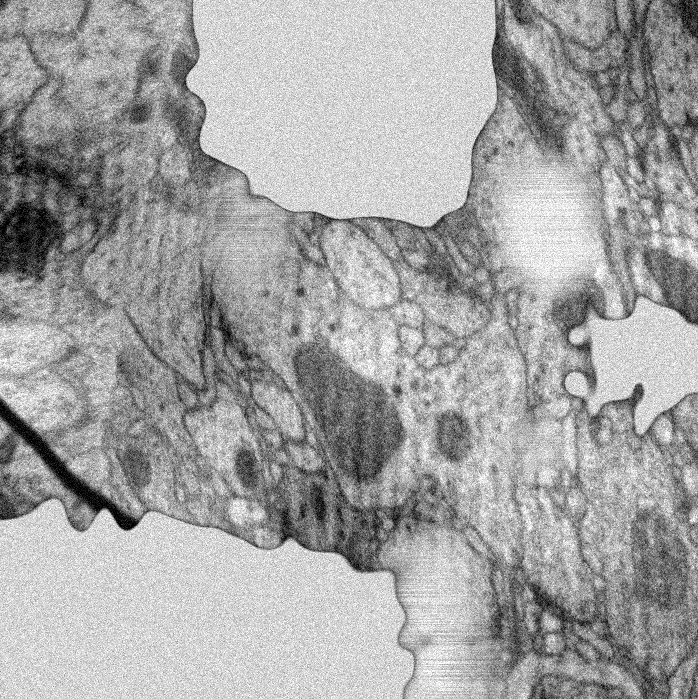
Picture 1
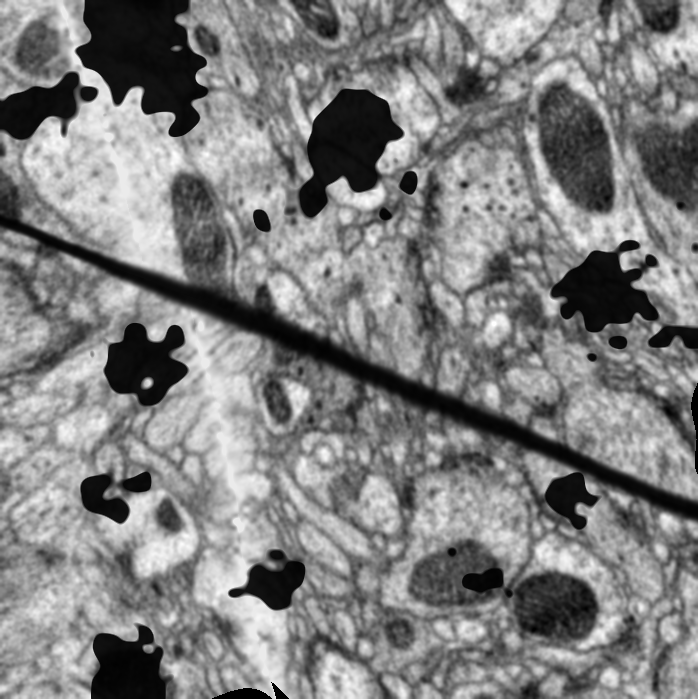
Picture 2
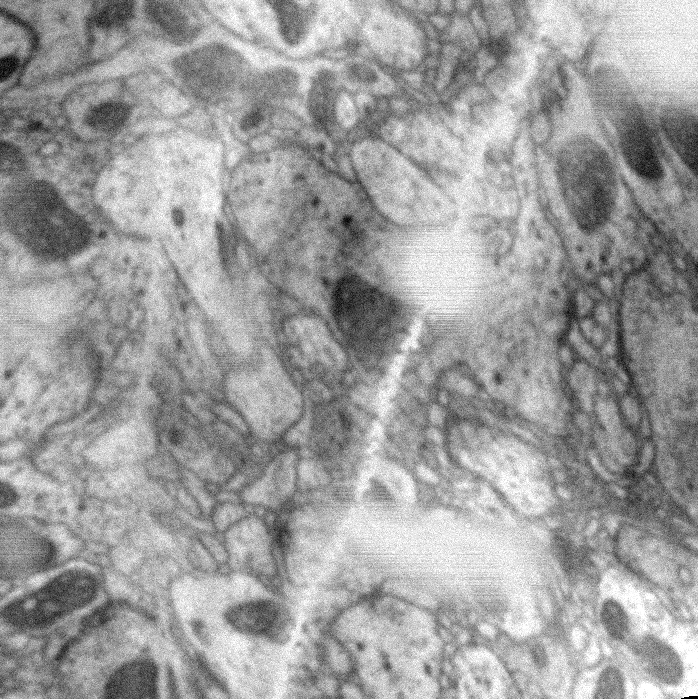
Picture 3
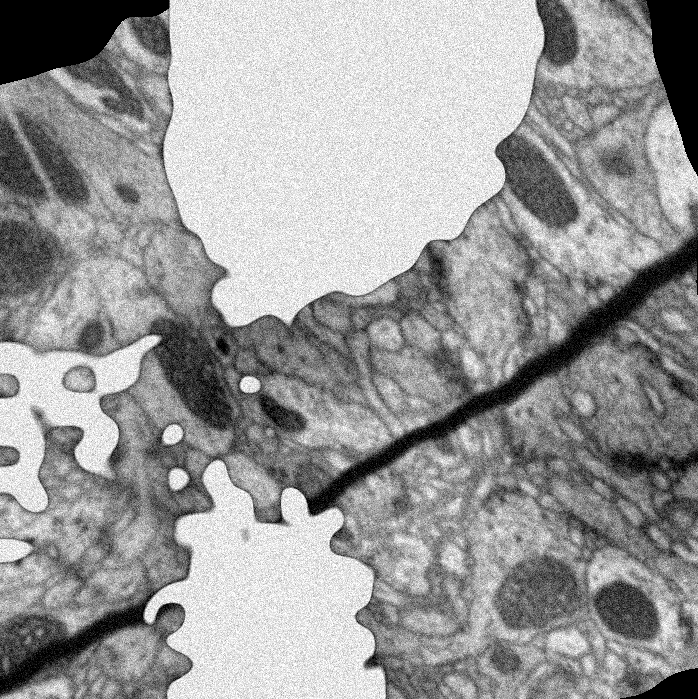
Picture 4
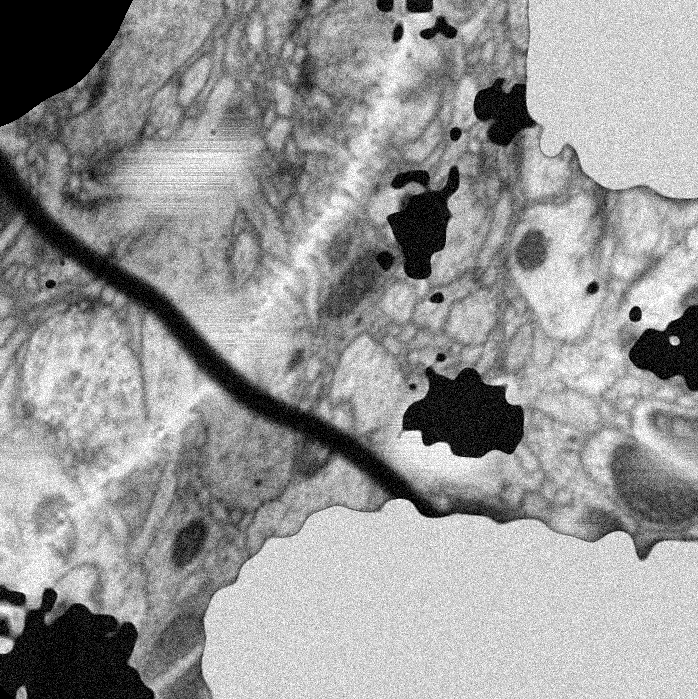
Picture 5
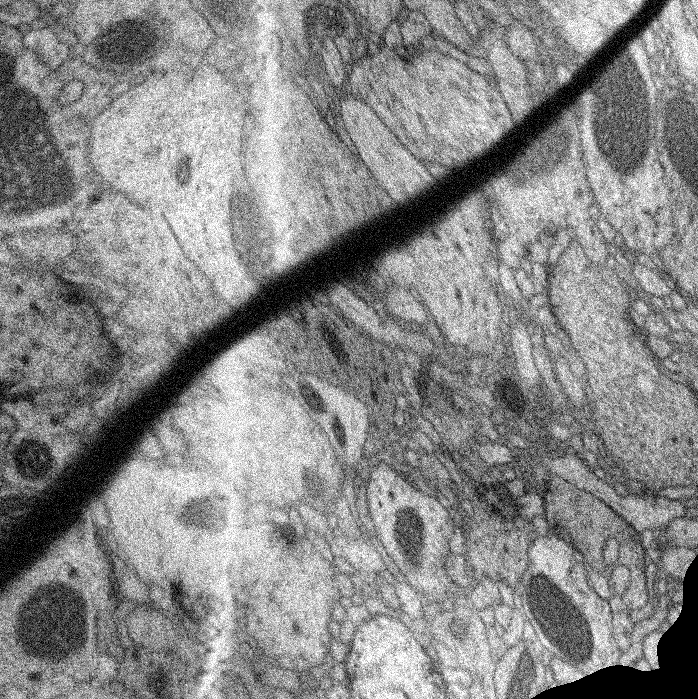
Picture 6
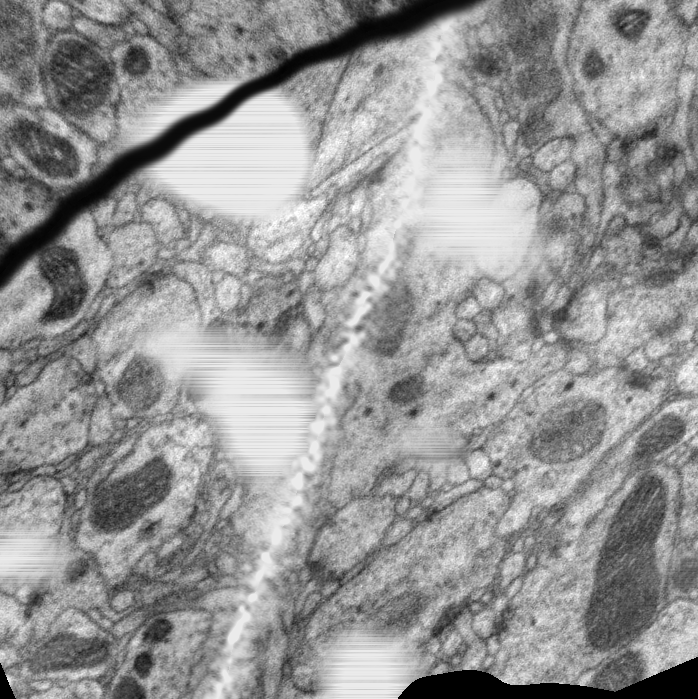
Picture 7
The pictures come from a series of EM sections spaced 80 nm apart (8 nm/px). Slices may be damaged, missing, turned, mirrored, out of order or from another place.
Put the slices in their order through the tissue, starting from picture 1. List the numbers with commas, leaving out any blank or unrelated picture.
1, 7, 3, 6, 5, 2, 4

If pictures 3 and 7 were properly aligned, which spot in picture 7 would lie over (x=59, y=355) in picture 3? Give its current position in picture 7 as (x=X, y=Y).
(x=260, y=42)

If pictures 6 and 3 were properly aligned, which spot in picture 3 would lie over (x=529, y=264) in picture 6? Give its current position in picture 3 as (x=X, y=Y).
(x=593, y=312)

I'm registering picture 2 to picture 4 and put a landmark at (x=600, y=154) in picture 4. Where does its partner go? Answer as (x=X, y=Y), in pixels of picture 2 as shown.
(x=658, y=148)

